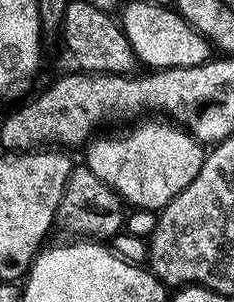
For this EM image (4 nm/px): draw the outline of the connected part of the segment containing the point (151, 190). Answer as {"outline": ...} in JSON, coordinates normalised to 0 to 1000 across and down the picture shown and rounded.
{"outline":[[[692,387],[628,394],[641,397],[581,411],[543,447],[504,447],[491,460],[389,457],[359,487],[359,550],[393,560],[483,642],[509,646],[526,675],[556,682],[560,672],[607,699],[671,705],[821,613],[838,573],[855,573],[872,487],[739,401]]]}

